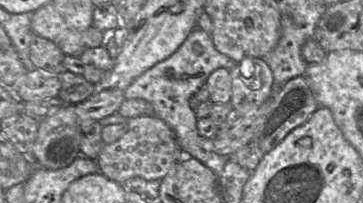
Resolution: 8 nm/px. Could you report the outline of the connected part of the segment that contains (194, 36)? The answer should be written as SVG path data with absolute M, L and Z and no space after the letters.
M197 27L188 34L171 56L137 77L124 90L124 97L125 100L143 99L151 103L155 116L174 131L183 155L199 160L219 176L228 158L213 151L212 138L204 138L199 134L198 118L189 106L189 99L214 70L218 68L231 70L236 64L215 48L210 34Z

